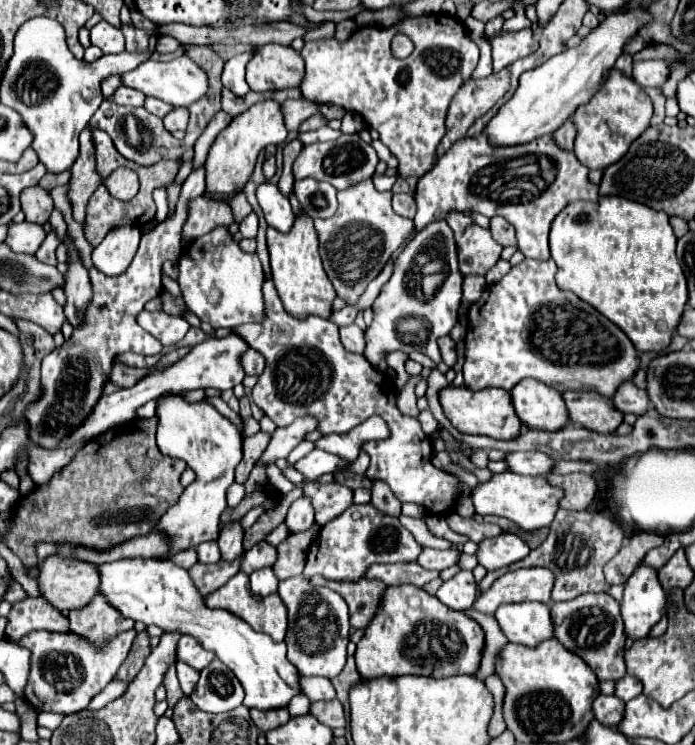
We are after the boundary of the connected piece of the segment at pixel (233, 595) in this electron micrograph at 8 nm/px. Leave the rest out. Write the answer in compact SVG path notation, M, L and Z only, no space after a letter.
M239 571L237 575L233 575L227 585L215 589L213 593L209 593L205 597L205 603L209 607L221 607L221 609L229 609L231 613L235 613L237 617L245 619L255 631L267 633L273 641L283 641L285 631L287 631L287 607L283 605L281 597L277 593L267 595L267 597L259 597L259 595L251 595L249 589L249 575L245 575L243 571Z

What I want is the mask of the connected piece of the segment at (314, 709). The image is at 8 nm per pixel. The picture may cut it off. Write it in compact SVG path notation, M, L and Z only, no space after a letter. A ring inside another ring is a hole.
M339 699L315 701L315 703L311 703L311 711L309 713L315 719L319 719L323 725L327 725L327 727L345 727L345 723L347 723L345 709L343 709Z

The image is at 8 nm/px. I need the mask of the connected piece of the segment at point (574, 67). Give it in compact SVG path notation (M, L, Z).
M639 9L609 15L593 33L583 39L581 45L567 49L557 57L551 57L539 69L525 71L519 77L519 85L513 97L499 107L497 115L483 129L489 145L523 145L543 135L551 135L555 129L559 129L577 105L583 105L597 93L597 89L601 89L615 59L623 53L623 45L639 31L641 25L649 23L649 19L649 13Z

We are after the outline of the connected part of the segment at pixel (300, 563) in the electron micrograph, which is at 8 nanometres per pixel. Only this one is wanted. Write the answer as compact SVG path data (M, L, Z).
M314 522L308 530L297 533L295 537L285 539L277 547L279 557L277 557L272 569L281 581L303 573L303 569L305 569L305 553L309 549L309 545L317 538L319 530L319 526Z

